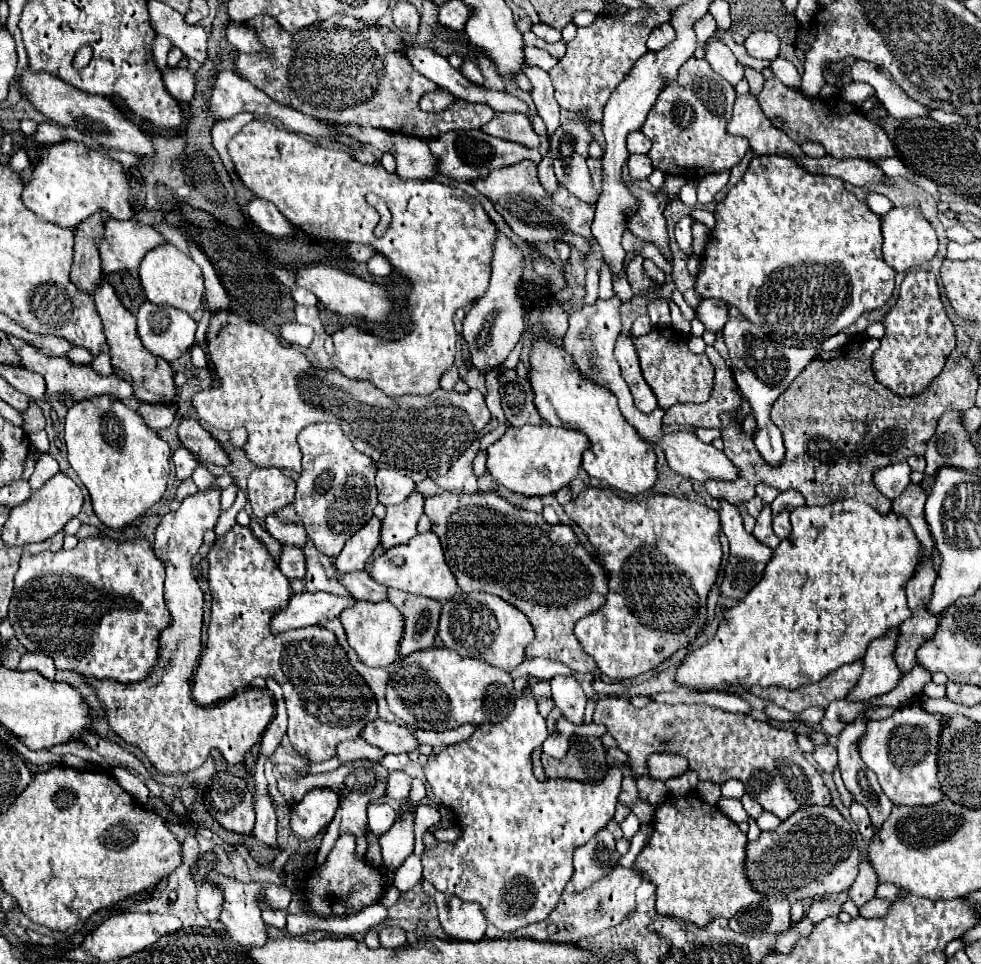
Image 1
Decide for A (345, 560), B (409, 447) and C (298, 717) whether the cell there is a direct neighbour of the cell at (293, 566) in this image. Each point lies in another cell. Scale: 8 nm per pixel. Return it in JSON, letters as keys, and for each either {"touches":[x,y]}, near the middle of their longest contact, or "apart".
{"A":"apart","B":"apart","C":{"touches":[282,573]}}

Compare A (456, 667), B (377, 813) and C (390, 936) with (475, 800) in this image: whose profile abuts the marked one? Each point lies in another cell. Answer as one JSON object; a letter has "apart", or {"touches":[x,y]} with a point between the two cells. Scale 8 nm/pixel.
{"A":{"touches":[502,719]},"B":"apart","C":"apart"}

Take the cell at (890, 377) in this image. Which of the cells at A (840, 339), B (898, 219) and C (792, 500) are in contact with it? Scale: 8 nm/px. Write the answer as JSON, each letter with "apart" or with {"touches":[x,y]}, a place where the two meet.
{"A":"apart","B":{"touches":[914,269]},"C":"apart"}

